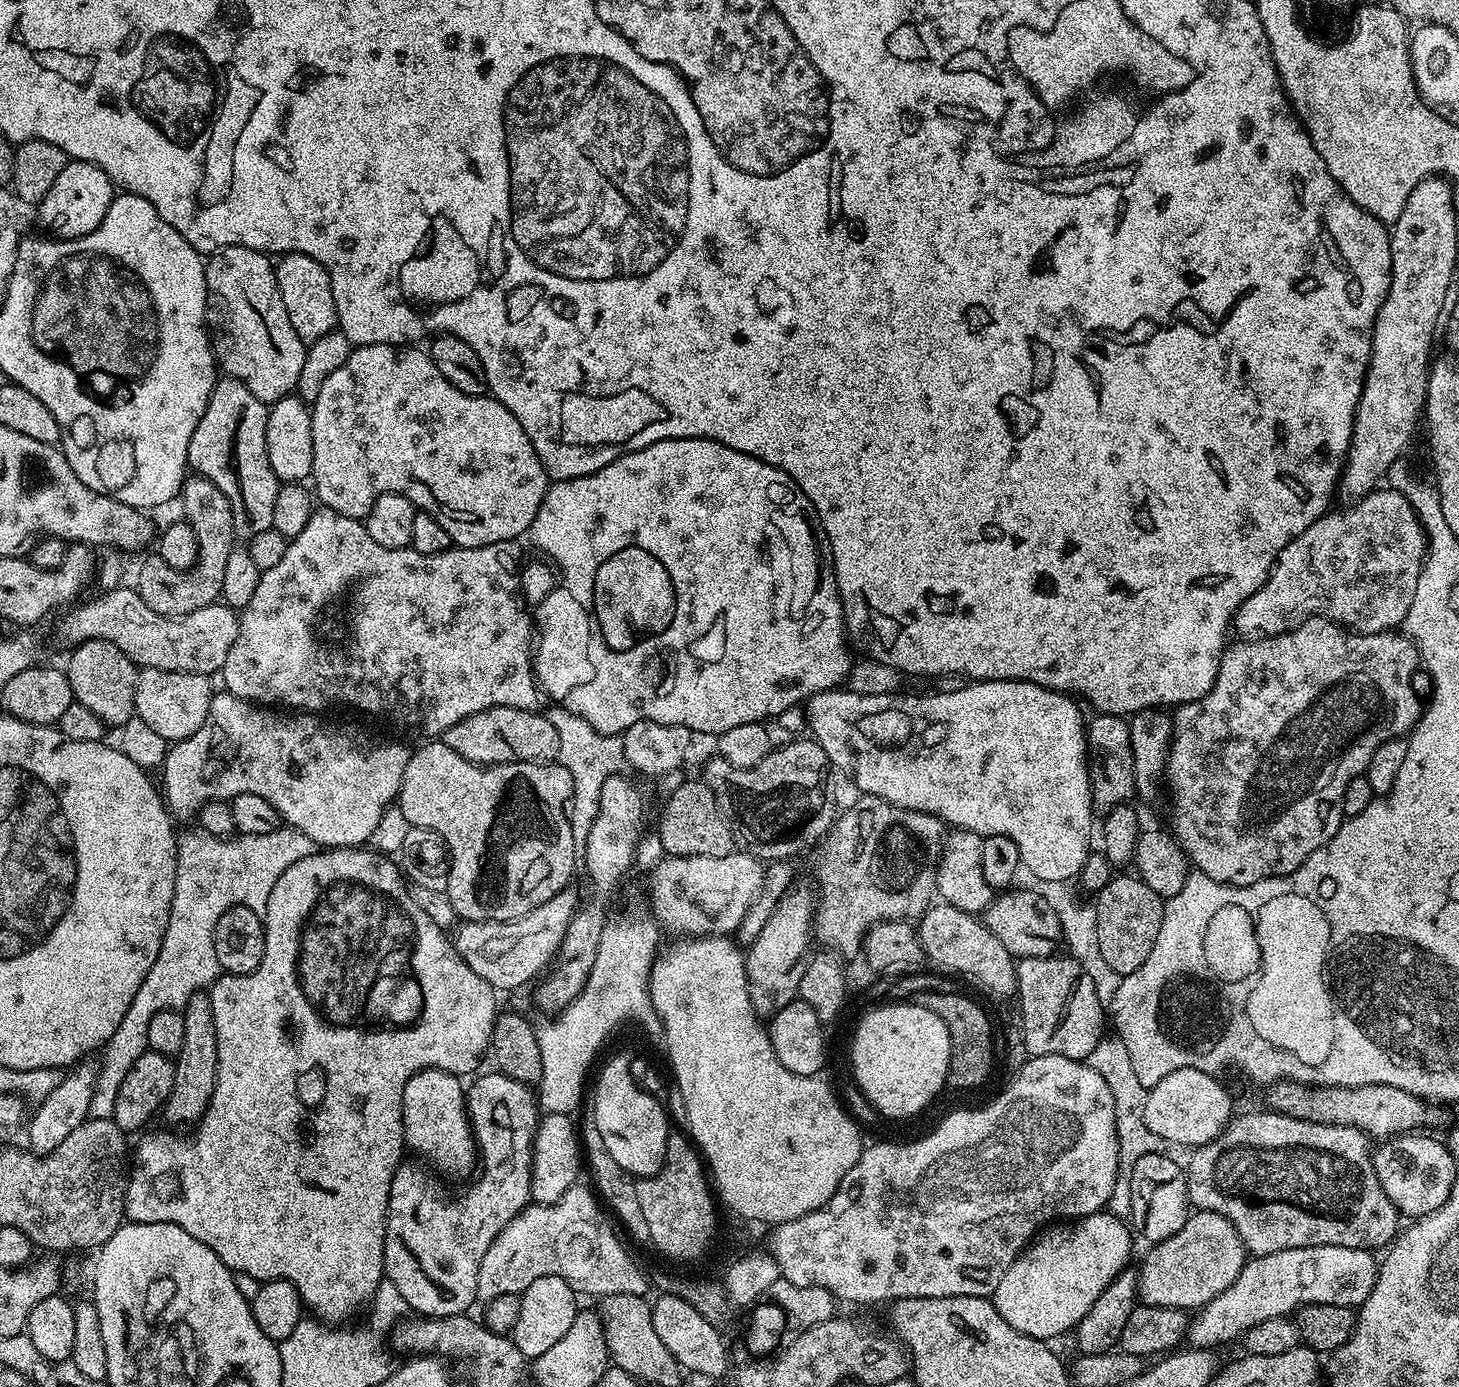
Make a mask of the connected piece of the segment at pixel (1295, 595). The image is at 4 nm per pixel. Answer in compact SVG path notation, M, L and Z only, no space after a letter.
M1380 486L1377 487L1375 492L1367 492L1364 497L1358 501L1349 503L1347 506L1344 506L1344 509L1341 512L1335 512L1335 510L1329 511L1327 514L1323 516L1319 516L1319 518L1312 523L1306 530L1302 530L1302 534L1298 534L1298 538L1294 538L1290 541L1286 547L1281 550L1276 556L1275 562L1272 564L1272 568L1268 572L1268 577L1266 578L1266 582L1263 584L1259 590L1257 590L1254 594L1250 594L1250 598L1246 598L1246 602L1242 602L1242 606L1236 612L1236 618L1234 621L1235 631L1240 631L1239 634L1244 638L1259 638L1262 636L1277 636L1278 634L1282 634L1283 632L1288 632L1291 628L1296 628L1302 622L1306 622L1307 620L1312 619L1314 616L1321 616L1323 620L1332 620L1336 624L1342 624L1345 628L1353 631L1360 632L1362 634L1378 634L1379 632L1391 632L1393 630L1399 629L1401 625L1404 623L1404 619L1406 618L1406 614L1410 614L1410 602L1414 602L1414 589L1418 587L1418 574L1422 570L1422 566L1424 565L1424 554L1426 551L1426 537L1424 534L1424 527L1420 524L1420 519L1416 517L1415 510L1410 506L1410 502L1407 498L1402 495L1400 492L1397 492L1395 488L1391 486Z

